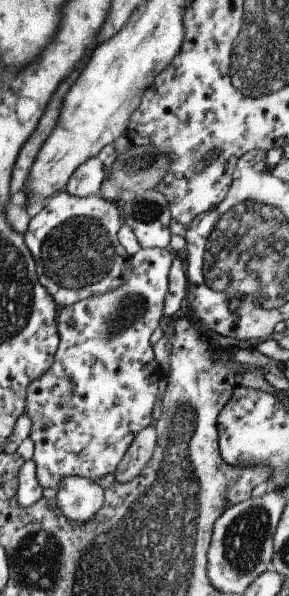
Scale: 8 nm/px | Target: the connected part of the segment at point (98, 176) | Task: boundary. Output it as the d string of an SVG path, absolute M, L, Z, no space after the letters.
M102 156L93 157L80 164L67 180L64 191L79 198L97 194L105 177L101 159Z

